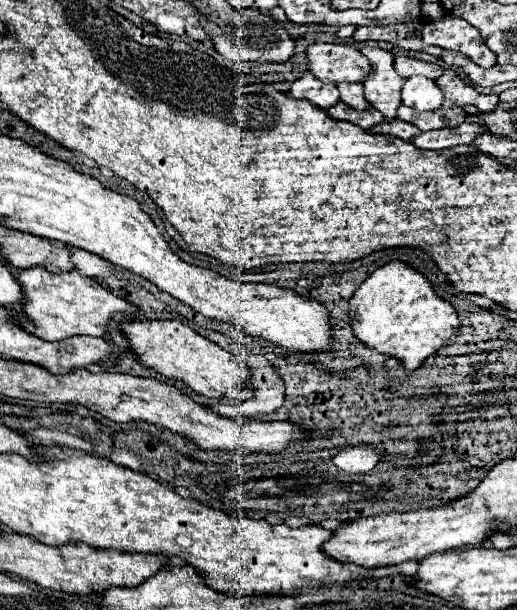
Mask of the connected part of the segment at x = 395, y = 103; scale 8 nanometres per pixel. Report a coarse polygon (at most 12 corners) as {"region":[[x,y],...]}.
{"region":[[365,47],[371,77],[365,99],[387,121],[397,117],[405,79],[393,55]]}

